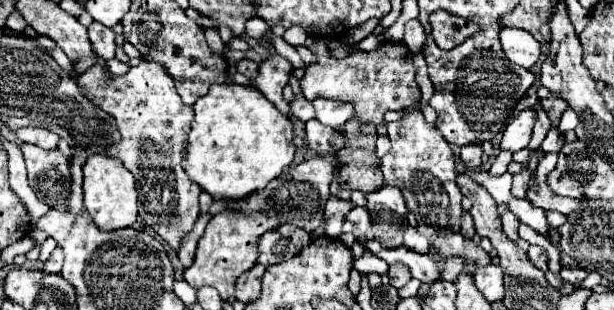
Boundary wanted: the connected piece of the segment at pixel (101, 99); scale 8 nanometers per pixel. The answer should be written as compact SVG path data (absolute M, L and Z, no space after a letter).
M141 61L137 67L131 67L125 75L109 75L101 67L91 67L89 71L81 73L77 77L77 85L81 93L91 101L97 103L99 109L107 111L121 133L121 141L111 145L107 149L107 155L121 159L123 165L135 175L137 181L137 197L139 197L139 219L151 227L161 239L171 247L173 253L179 251L181 247L181 235L189 233L199 217L199 195L201 189L187 177L185 169L181 167L183 163L183 151L185 151L185 139L187 131L193 123L193 107L187 107L181 103L177 91L175 91L175 81L165 73L163 67L159 67L155 61Z

